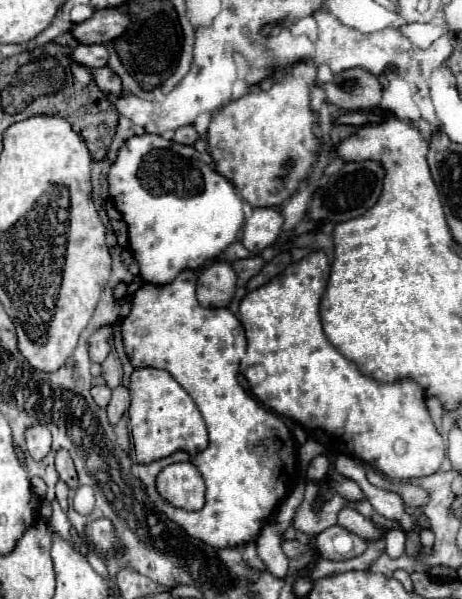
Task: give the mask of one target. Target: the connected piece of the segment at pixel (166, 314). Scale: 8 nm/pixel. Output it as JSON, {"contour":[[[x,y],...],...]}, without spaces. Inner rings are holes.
{"contour":[[[182,271],[170,285],[156,287],[156,285],[142,285],[136,295],[132,297],[132,309],[130,315],[122,321],[120,333],[124,339],[126,353],[130,357],[130,363],[134,367],[154,367],[168,371],[182,389],[192,397],[192,401],[198,405],[208,433],[210,433],[210,445],[196,456],[185,455],[184,451],[176,452],[164,459],[158,459],[148,465],[134,463],[132,473],[140,477],[140,481],[146,487],[148,497],[154,501],[154,505],[174,523],[178,523],[190,537],[204,541],[206,545],[212,545],[216,549],[220,547],[236,547],[242,541],[252,539],[260,533],[260,529],[268,523],[266,519],[276,513],[276,509],[284,503],[288,493],[292,491],[296,479],[298,479],[298,467],[296,467],[296,441],[290,439],[290,431],[284,425],[284,421],[260,407],[260,403],[244,391],[244,387],[238,383],[238,363],[240,357],[246,351],[246,335],[240,325],[240,321],[234,317],[234,313],[226,307],[222,309],[204,309],[194,295],[196,289],[196,273],[194,271]],[[190,461],[206,483],[206,505],[200,511],[180,511],[178,507],[166,503],[158,491],[156,491],[156,475],[166,467],[178,462]]]}

